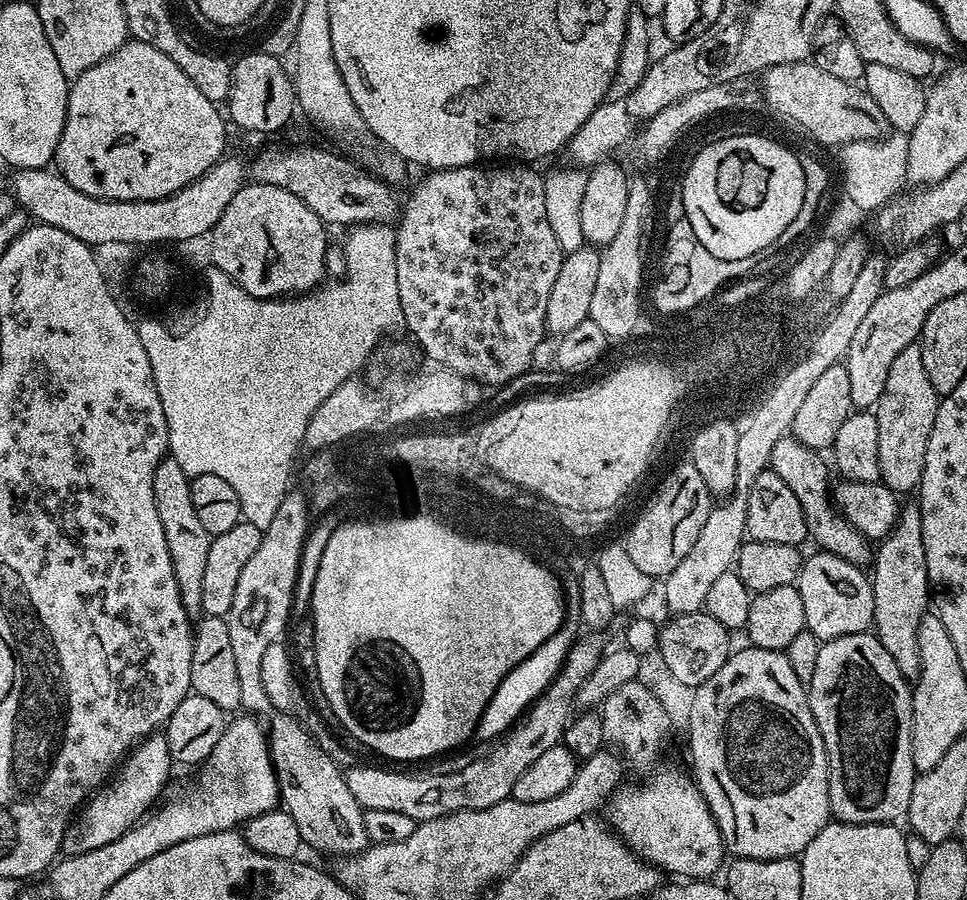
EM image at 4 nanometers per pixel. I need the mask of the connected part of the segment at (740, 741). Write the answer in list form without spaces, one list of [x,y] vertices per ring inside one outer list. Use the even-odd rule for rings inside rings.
[[[744,646],[744,649],[733,651],[728,660],[716,673],[710,674],[706,682],[702,682],[695,688],[694,703],[691,707],[690,718],[686,723],[688,729],[688,752],[692,755],[691,775],[700,788],[702,798],[710,806],[710,814],[714,814],[714,822],[718,822],[718,830],[724,839],[725,849],[733,857],[742,860],[773,860],[774,858],[799,857],[801,852],[814,842],[832,816],[830,806],[830,790],[828,789],[828,759],[826,758],[826,746],[822,742],[822,734],[818,734],[818,722],[814,722],[814,714],[810,714],[808,705],[808,689],[794,674],[787,655],[784,652],[775,652],[765,648],[753,648]]]

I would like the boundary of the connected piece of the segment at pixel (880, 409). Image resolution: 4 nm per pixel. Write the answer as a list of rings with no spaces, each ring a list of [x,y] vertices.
[[[914,343],[890,362],[886,390],[882,390],[882,398],[874,409],[878,422],[880,483],[890,491],[905,494],[919,489],[922,466],[926,466],[926,442],[930,442],[930,430],[934,430],[937,403],[934,386],[930,386],[930,378],[926,378],[926,366],[922,366],[922,350],[919,343]]]

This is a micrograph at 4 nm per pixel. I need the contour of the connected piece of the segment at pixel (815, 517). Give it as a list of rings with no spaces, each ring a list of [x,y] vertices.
[[[787,436],[782,439],[779,439],[778,442],[775,443],[774,450],[771,451],[771,462],[769,464],[769,467],[771,468],[771,471],[774,471],[776,474],[778,474],[778,478],[782,478],[782,482],[786,482],[786,486],[790,486],[791,492],[793,492],[794,495],[796,495],[796,497],[798,497],[798,502],[802,502],[802,514],[804,515],[804,517],[806,518],[806,522],[808,523],[808,535],[809,537],[811,537],[813,541],[816,539],[815,547],[825,552],[829,552],[830,554],[838,554],[838,558],[846,558],[852,564],[857,564],[859,566],[867,565],[870,560],[870,542],[866,537],[863,536],[861,532],[854,531],[854,529],[850,526],[850,522],[844,519],[844,517],[840,515],[834,503],[833,497],[830,495],[830,484],[828,488],[828,468],[830,472],[829,463],[827,466],[823,458],[820,456],[823,455],[821,455],[821,453],[817,449],[812,449],[810,447],[802,446],[802,444],[798,442],[795,437]]]

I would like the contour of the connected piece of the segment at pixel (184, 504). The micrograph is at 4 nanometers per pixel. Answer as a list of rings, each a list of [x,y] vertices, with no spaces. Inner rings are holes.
[[[171,454],[165,455],[162,462],[158,462],[158,470],[154,470],[154,507],[158,509],[158,518],[162,518],[162,534],[166,534],[166,546],[170,546],[170,562],[174,562],[174,578],[178,582],[178,594],[182,598],[182,606],[189,614],[199,613],[202,609],[202,577],[206,574],[206,557],[210,554],[210,536],[197,511],[191,497],[190,477]]]

